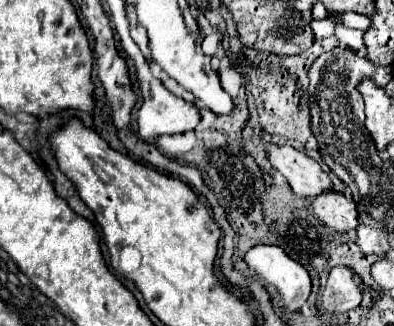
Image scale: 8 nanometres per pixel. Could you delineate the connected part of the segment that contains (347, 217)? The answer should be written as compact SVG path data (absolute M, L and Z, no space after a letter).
M323 192L313 200L313 210L325 226L339 234L359 226L355 202L341 192Z

